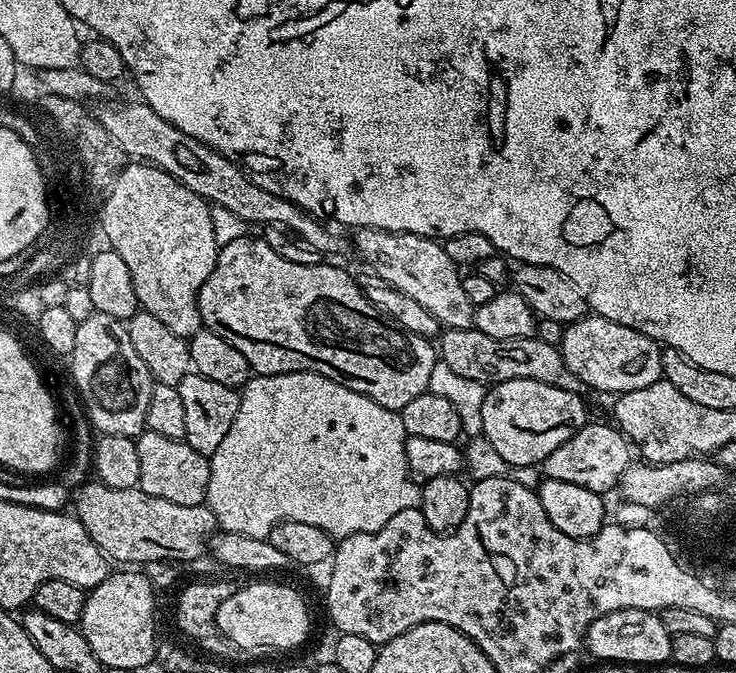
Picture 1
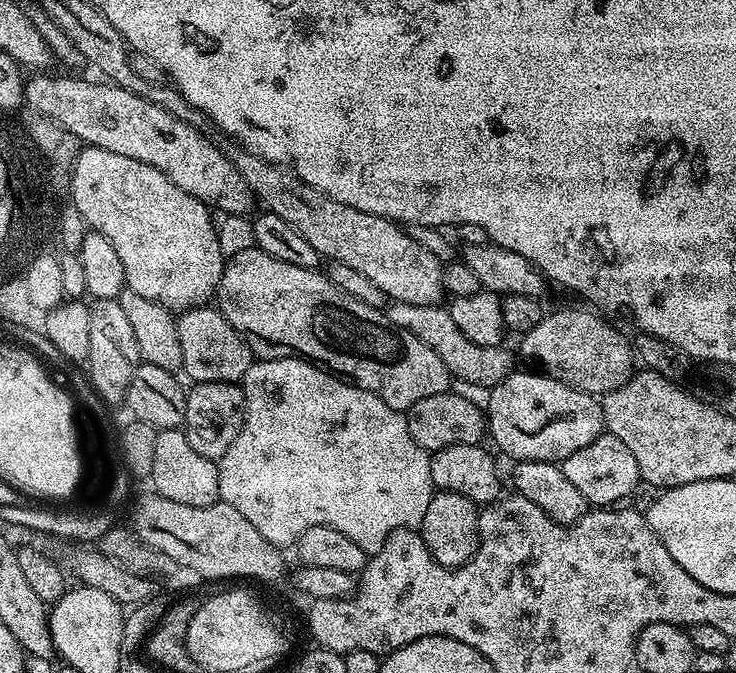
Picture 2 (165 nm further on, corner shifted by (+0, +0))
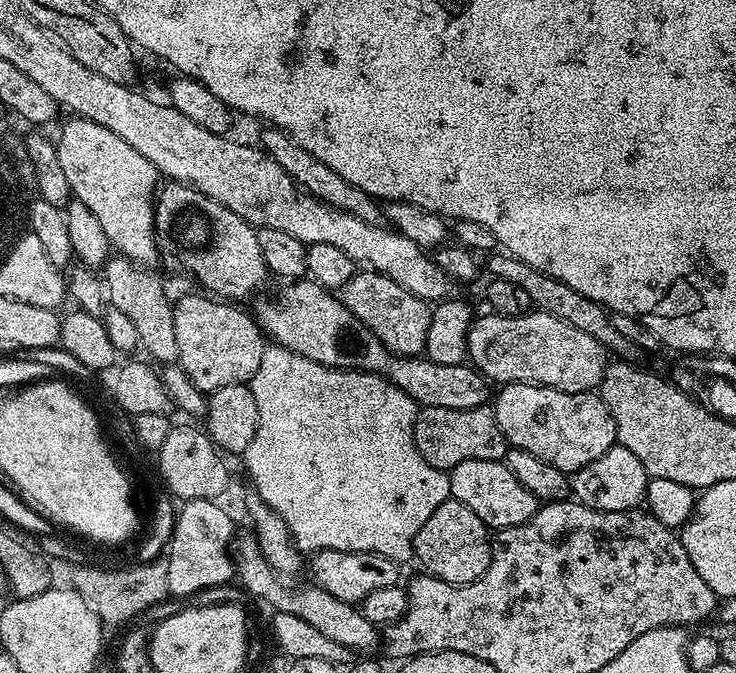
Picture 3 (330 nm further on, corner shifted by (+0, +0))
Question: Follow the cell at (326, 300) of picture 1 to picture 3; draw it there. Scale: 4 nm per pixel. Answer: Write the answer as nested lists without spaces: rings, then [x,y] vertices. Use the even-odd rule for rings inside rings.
[[[307,278],[293,280],[283,287],[273,300],[255,301],[254,319],[273,345],[302,354],[328,368],[346,368],[349,371],[382,374],[395,360],[387,372],[389,379],[410,394],[420,408],[446,406],[446,410],[470,410],[489,403],[489,381],[467,363],[442,366],[427,358],[394,359],[384,343],[344,305],[343,299],[336,297],[335,300],[329,289],[313,284]]]

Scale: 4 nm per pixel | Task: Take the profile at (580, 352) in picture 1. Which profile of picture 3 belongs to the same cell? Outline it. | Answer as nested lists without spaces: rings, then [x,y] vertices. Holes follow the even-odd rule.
[[[539,310],[527,312],[525,316],[510,318],[487,314],[481,318],[473,319],[472,329],[468,331],[468,360],[471,367],[489,381],[497,385],[506,384],[541,384],[543,388],[553,388],[563,392],[590,392],[599,389],[600,380],[608,369],[610,356],[605,348],[590,334],[572,326],[570,322],[560,317],[551,316]]]

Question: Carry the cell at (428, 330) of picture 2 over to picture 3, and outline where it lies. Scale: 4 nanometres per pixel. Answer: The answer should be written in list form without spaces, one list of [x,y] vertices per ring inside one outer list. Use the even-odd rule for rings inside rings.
[[[360,270],[345,282],[342,289],[344,305],[384,343],[393,354],[416,358],[424,351],[426,330],[430,330],[432,308],[429,301],[410,294],[398,282],[371,270]]]

